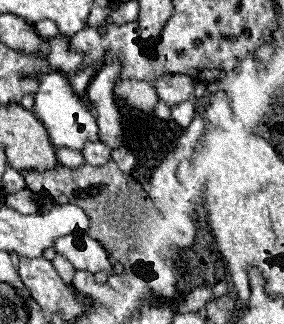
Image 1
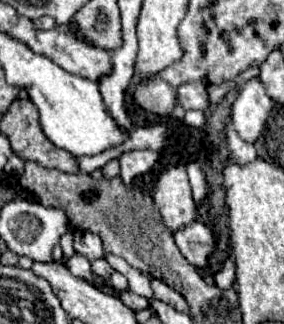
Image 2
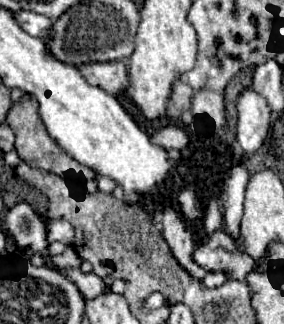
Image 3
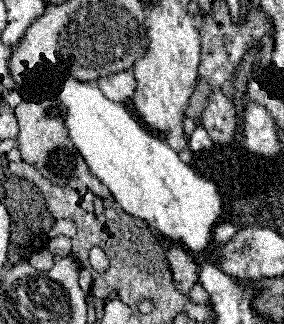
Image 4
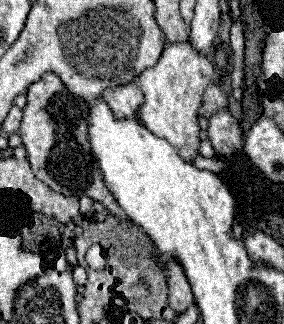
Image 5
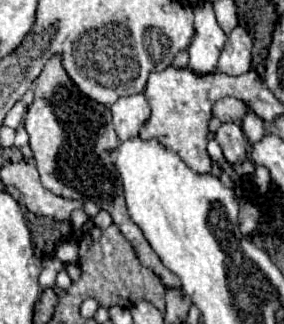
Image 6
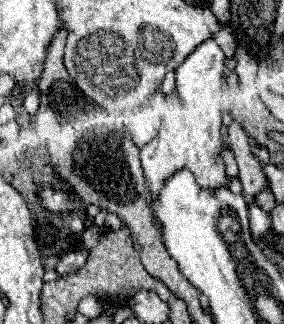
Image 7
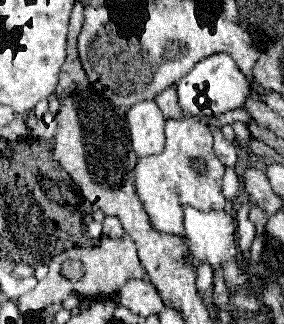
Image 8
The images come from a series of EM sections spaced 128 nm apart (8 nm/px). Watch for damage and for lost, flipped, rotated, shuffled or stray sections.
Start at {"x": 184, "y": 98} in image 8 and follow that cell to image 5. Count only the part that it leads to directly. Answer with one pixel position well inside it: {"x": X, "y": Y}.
{"x": 204, "y": 28}

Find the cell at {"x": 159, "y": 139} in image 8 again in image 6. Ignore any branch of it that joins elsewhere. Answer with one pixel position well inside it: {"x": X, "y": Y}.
{"x": 129, "y": 114}

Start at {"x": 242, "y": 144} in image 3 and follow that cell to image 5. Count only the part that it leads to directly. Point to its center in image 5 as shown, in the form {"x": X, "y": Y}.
{"x": 268, "y": 149}

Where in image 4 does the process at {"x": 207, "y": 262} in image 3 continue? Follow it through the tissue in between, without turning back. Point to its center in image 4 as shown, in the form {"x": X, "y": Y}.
{"x": 256, "y": 253}

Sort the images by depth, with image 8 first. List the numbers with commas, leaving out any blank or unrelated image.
8, 7, 6, 5, 4, 3, 2, 1

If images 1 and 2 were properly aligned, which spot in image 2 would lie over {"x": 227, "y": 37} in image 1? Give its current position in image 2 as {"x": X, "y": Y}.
{"x": 230, "y": 32}

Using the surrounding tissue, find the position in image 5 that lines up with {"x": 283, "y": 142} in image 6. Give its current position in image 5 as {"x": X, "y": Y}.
{"x": 283, "y": 142}

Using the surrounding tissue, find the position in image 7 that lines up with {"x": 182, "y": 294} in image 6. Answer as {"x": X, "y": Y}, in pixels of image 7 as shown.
{"x": 189, "y": 293}

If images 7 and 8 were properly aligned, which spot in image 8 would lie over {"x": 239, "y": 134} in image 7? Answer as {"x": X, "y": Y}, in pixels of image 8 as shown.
{"x": 232, "y": 135}

